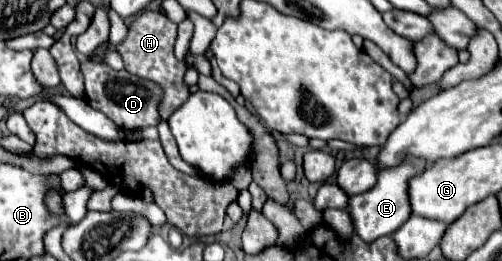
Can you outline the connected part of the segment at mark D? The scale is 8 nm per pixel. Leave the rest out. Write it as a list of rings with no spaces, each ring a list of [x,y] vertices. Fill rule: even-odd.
[[[89,59],[83,61],[83,77],[85,77],[85,101],[93,109],[105,113],[121,129],[133,131],[133,129],[141,129],[141,127],[159,123],[157,105],[163,97],[163,91],[155,83],[141,81],[139,77],[127,73],[125,69],[115,71],[107,65],[97,65]]]

